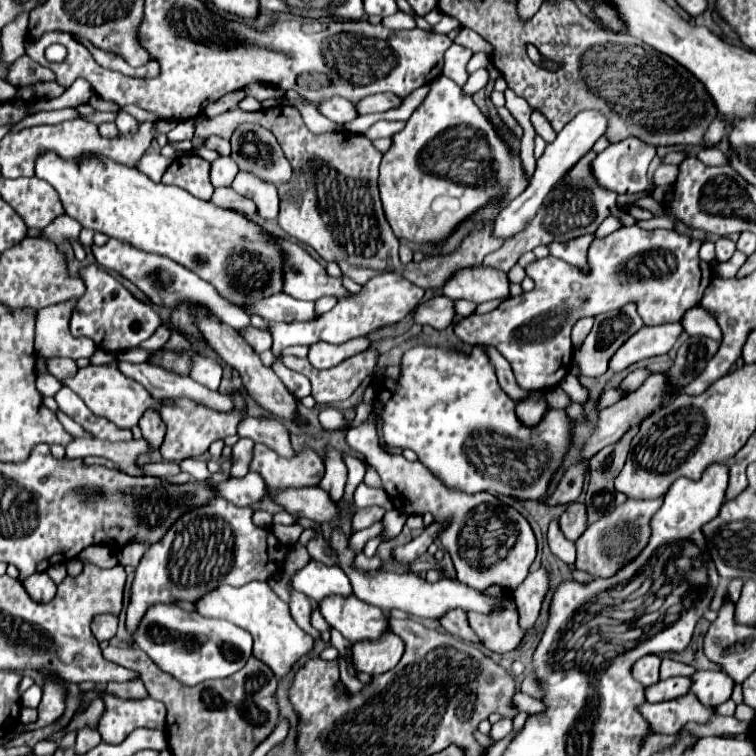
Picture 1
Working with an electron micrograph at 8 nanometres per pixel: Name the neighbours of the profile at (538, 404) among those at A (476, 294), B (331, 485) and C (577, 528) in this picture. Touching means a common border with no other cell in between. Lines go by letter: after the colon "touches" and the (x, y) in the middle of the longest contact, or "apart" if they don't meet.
A: apart
B: apart
C: apart

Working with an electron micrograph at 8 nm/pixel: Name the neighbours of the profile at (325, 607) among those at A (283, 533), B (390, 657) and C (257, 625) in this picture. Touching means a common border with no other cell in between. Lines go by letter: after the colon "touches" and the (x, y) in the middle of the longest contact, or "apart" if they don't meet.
A: apart
B: touches (370, 639)
C: apart

